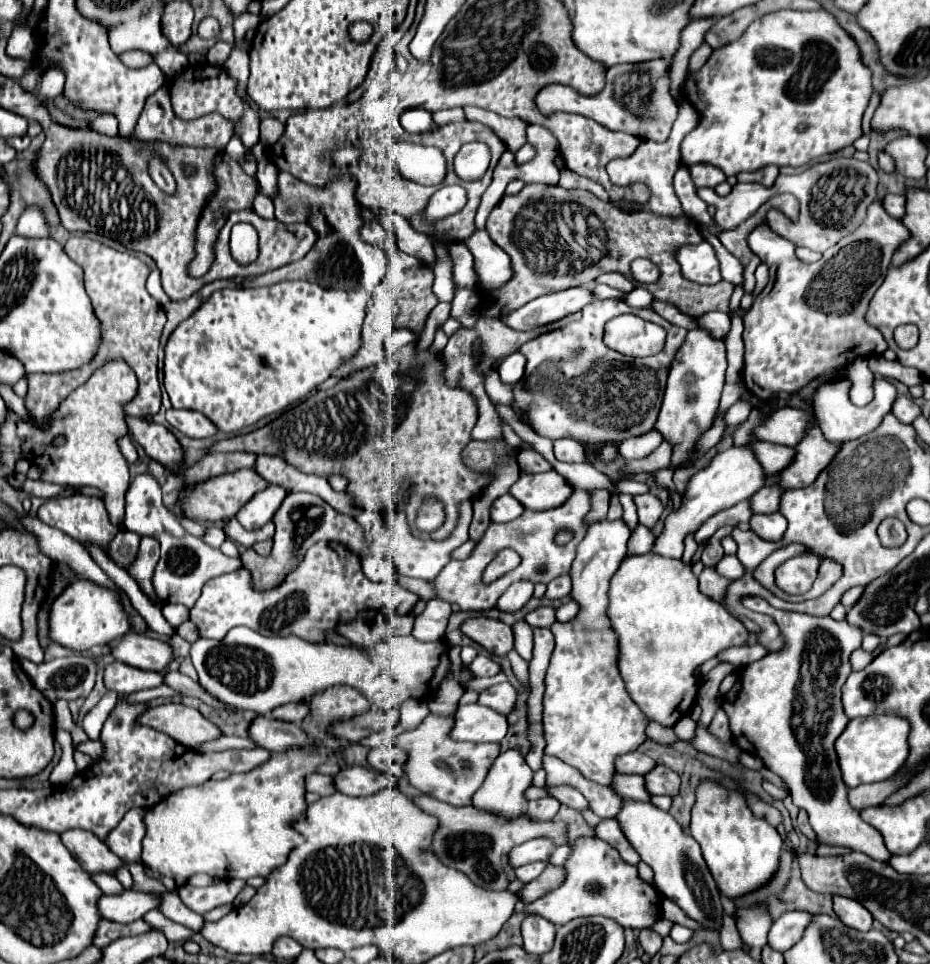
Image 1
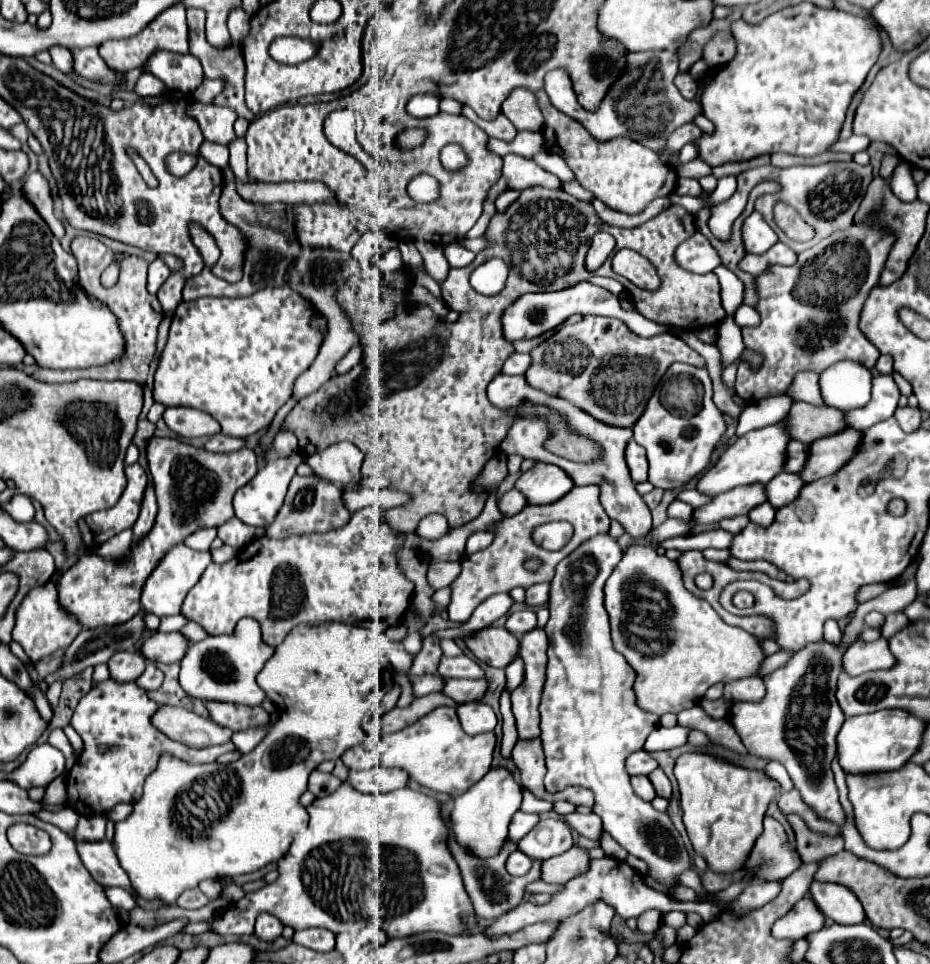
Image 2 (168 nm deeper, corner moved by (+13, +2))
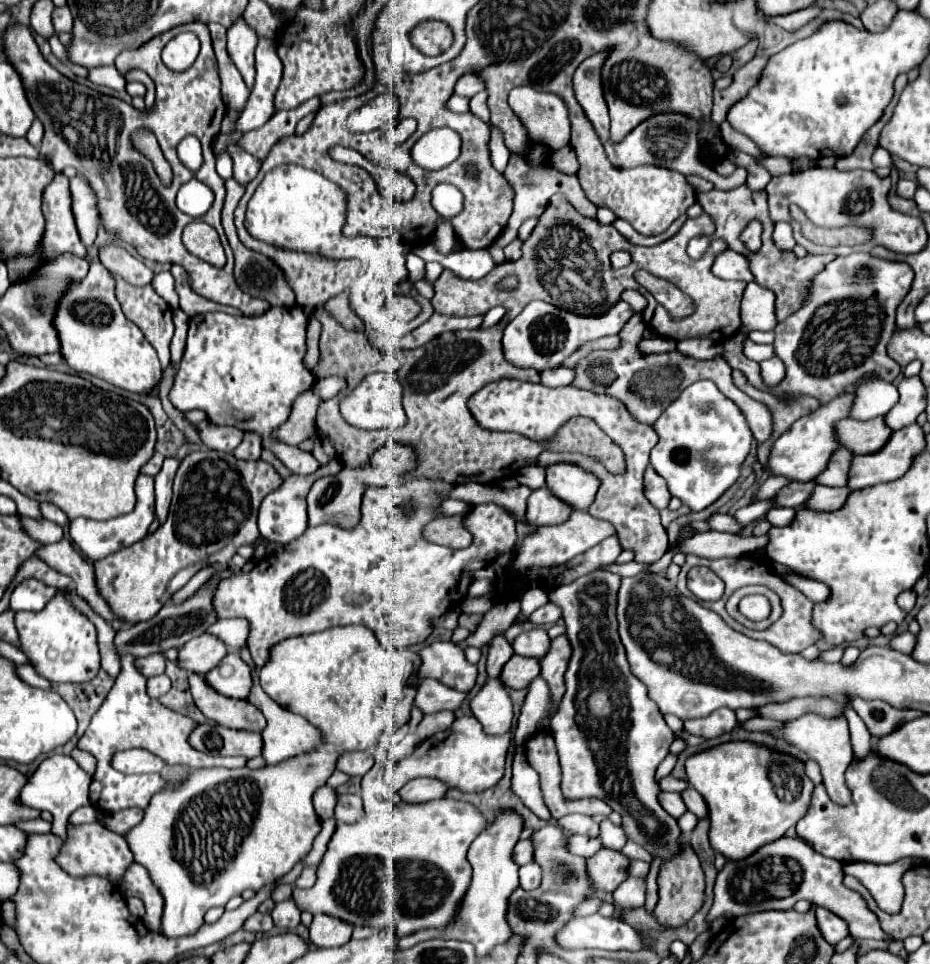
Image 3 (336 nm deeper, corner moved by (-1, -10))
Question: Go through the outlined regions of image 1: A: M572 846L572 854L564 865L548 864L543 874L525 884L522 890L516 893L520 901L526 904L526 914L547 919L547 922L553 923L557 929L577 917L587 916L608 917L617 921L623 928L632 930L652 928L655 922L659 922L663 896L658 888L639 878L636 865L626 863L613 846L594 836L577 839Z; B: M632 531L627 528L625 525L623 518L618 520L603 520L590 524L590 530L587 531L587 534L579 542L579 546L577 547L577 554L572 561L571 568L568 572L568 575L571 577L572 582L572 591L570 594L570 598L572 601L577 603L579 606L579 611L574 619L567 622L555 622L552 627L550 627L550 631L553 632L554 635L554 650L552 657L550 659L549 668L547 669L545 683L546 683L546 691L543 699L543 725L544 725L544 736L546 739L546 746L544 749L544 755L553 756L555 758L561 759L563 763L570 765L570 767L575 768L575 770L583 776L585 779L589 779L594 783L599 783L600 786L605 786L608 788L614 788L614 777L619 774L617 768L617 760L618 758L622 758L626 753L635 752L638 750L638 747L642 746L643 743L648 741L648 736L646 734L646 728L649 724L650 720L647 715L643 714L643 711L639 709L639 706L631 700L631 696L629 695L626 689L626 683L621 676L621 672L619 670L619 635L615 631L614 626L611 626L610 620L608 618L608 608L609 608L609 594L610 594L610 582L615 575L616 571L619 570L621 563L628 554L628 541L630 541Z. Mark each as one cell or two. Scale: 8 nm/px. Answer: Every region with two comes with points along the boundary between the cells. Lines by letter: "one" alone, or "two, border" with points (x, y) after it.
A: two, border (564, 865), (566, 874), (562, 883), (555, 889), (526, 904)
B: one

